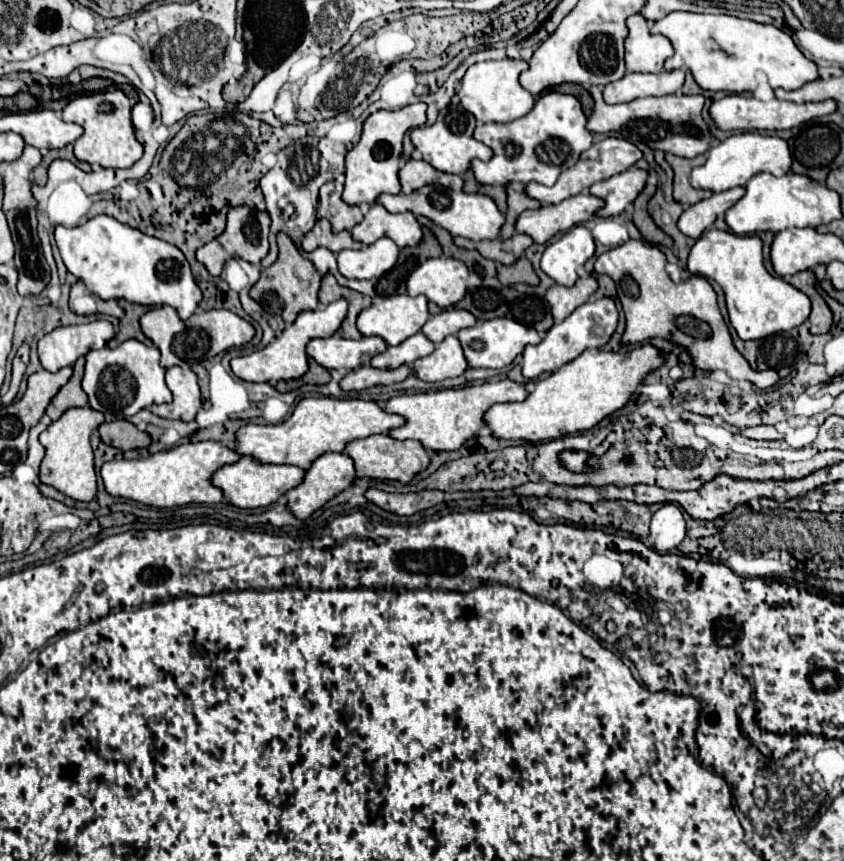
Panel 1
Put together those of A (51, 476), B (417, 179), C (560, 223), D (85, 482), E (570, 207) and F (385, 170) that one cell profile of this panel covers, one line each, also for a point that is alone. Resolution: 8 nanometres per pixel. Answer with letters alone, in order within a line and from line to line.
A D
B
C E
F

